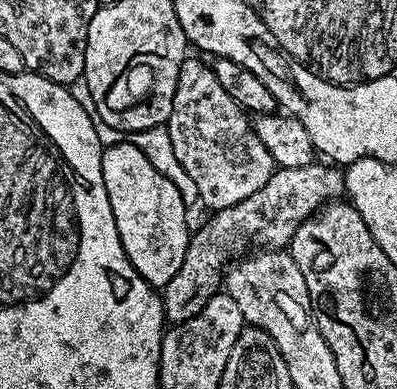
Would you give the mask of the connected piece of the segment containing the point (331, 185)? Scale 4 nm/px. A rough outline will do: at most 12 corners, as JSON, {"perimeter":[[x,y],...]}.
{"perimeter":[[321,162],[278,167],[191,234],[160,291],[167,324],[219,294],[230,243],[289,248],[296,229],[343,198]]}

